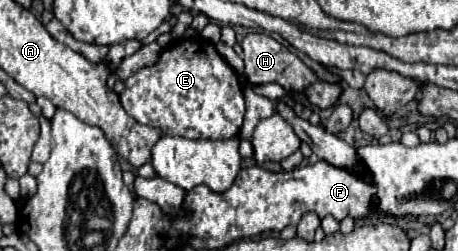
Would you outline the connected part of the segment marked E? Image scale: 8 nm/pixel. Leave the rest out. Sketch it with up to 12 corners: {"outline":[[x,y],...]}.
{"outline":[[201,35],[125,79],[123,109],[187,139],[231,139],[237,71]]}

